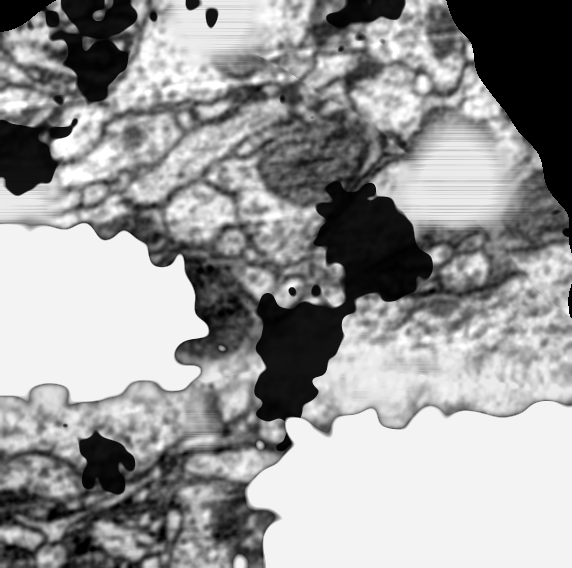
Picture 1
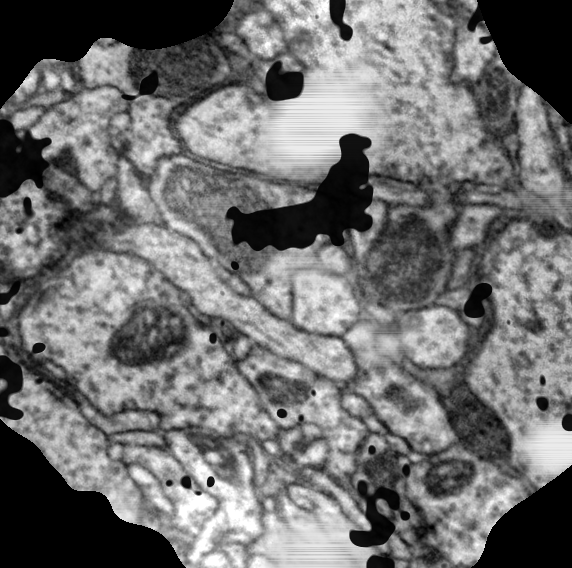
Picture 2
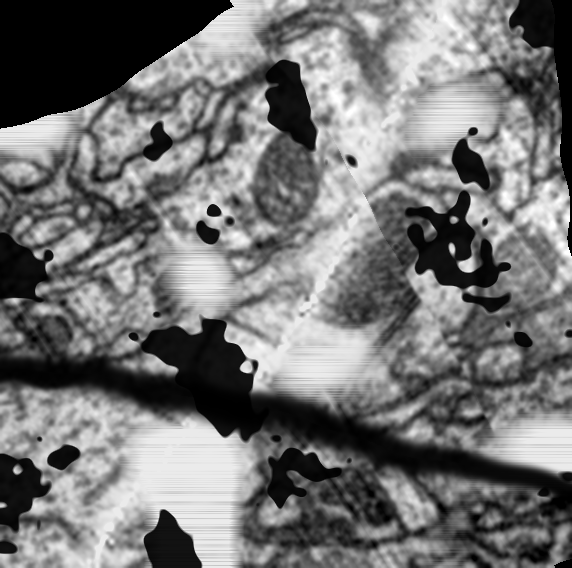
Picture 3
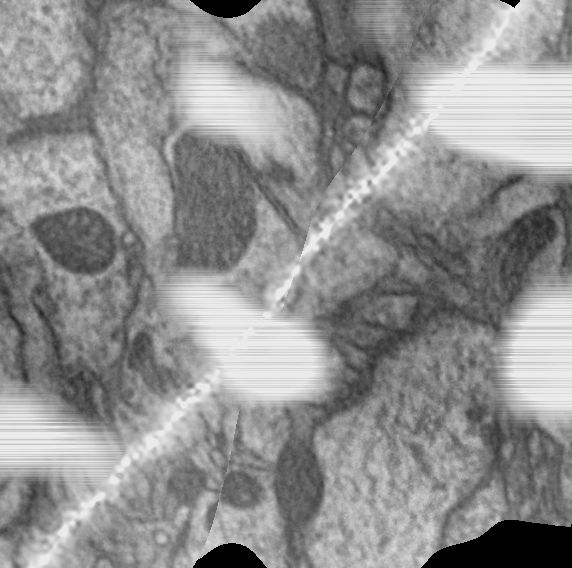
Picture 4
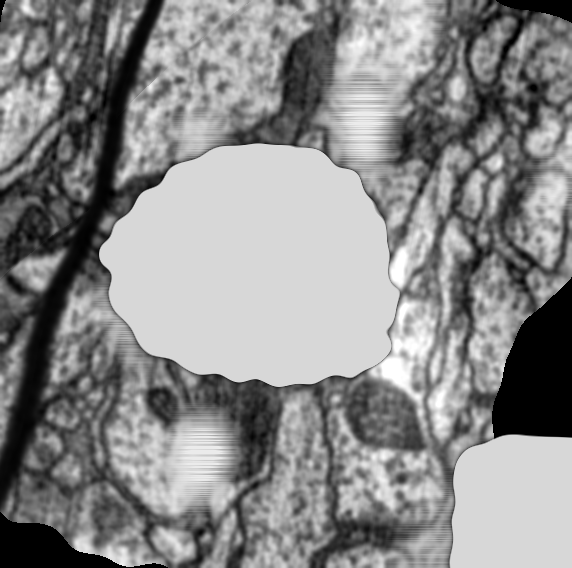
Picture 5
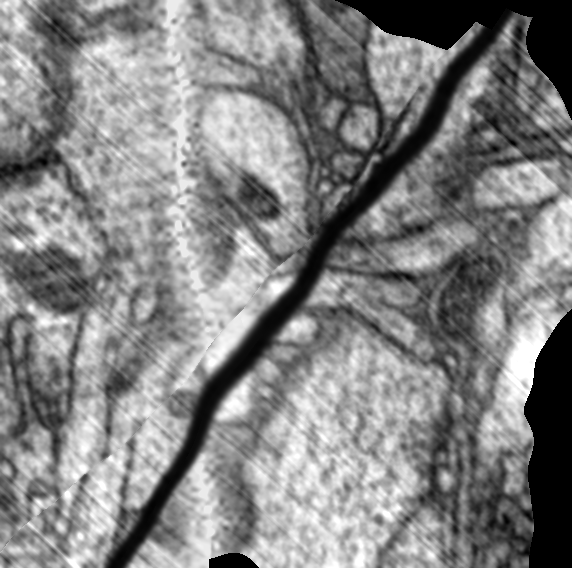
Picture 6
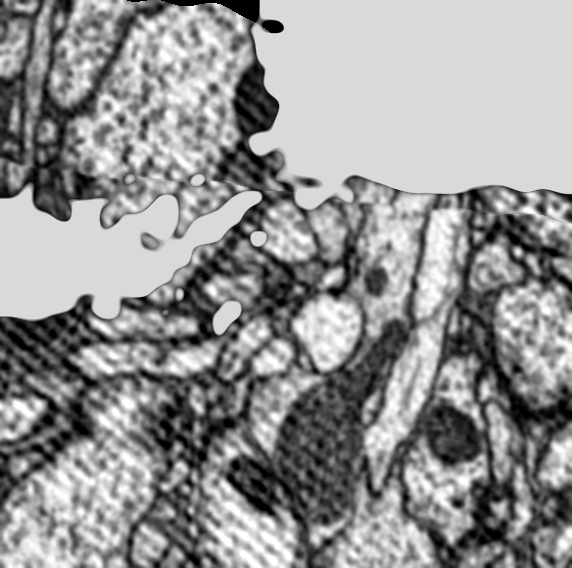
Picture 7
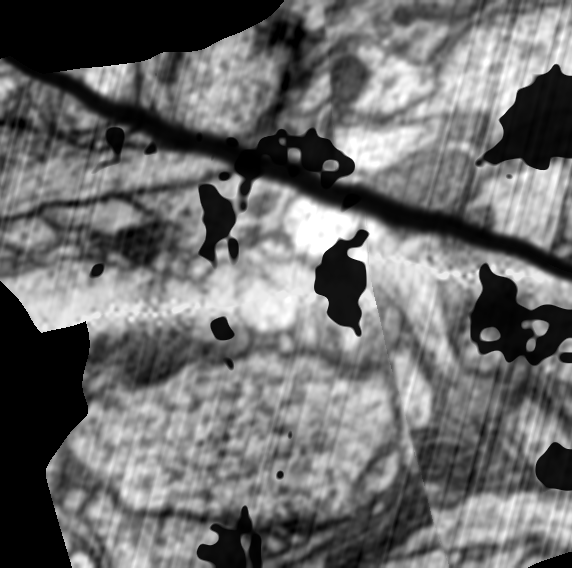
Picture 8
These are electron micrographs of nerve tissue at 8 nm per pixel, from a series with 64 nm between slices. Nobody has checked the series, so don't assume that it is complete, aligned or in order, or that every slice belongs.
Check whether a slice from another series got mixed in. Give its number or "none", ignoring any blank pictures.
none

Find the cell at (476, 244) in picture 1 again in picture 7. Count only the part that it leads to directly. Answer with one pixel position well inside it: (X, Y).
(172, 561)

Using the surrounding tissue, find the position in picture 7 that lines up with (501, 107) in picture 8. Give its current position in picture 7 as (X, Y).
(359, 566)

